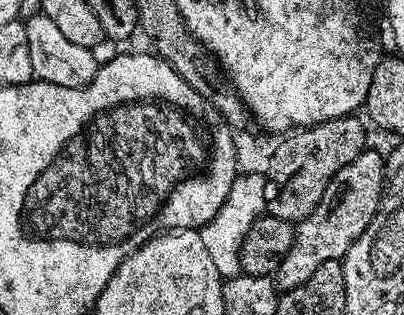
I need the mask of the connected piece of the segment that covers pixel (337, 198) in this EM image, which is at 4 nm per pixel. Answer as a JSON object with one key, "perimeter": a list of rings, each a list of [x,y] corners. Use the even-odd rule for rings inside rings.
{"perimeter":[[[377,151],[361,153],[351,163],[347,163],[335,174],[321,195],[320,201],[309,213],[296,222],[293,242],[279,263],[275,274],[275,285],[284,291],[299,287],[327,259],[341,261],[345,252],[359,239],[381,205],[383,186],[387,181],[387,161]]]}

